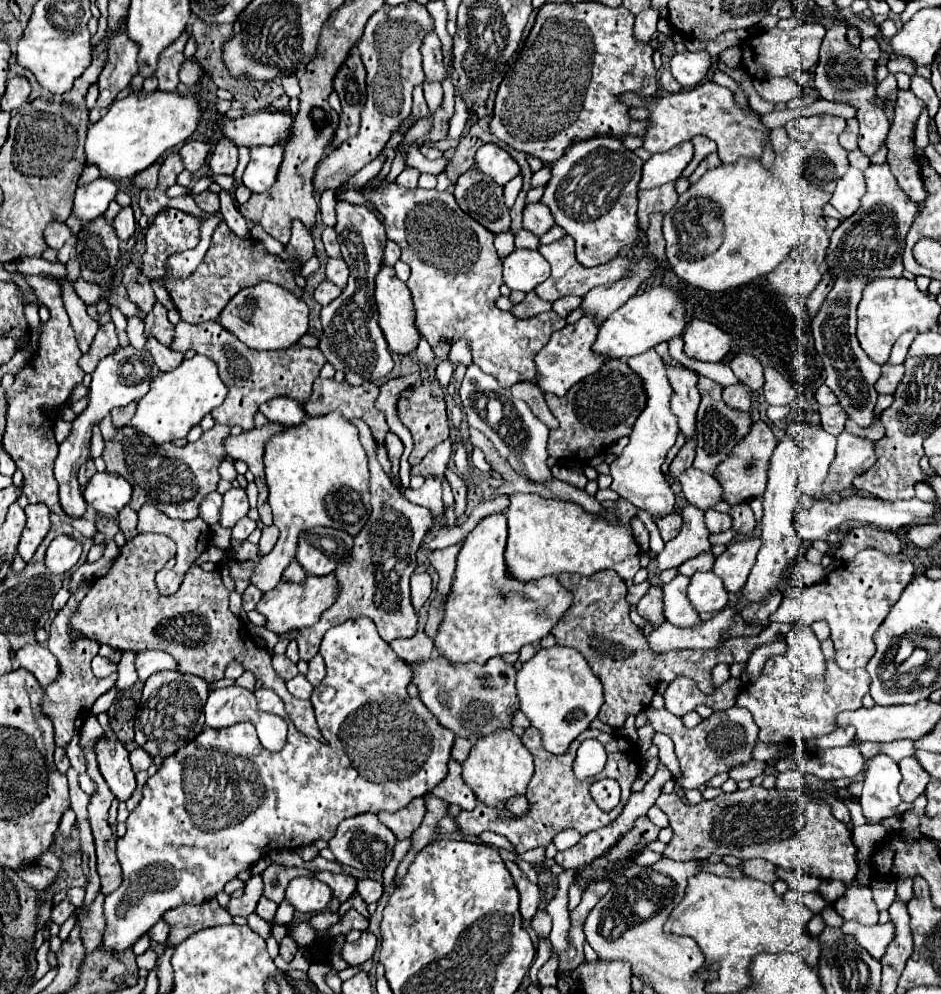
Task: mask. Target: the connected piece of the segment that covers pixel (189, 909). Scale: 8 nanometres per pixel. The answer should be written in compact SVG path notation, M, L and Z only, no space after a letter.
M212 898L204 901L204 905L180 905L176 909L168 909L168 913L164 913L164 921L170 925L168 945L178 945L200 929L233 923L233 917Z

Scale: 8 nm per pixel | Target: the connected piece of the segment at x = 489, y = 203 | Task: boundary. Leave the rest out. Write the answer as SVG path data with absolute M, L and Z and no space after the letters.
M476 169L466 171L454 185L456 203L464 213L484 225L490 233L510 231L510 215L502 199L502 187L494 181L486 181Z

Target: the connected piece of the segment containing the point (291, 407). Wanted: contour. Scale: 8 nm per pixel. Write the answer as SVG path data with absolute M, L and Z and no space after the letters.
M290 397L273 398L260 405L259 411L270 423L280 423L284 427L298 425L306 417L304 407L296 401L292 401Z

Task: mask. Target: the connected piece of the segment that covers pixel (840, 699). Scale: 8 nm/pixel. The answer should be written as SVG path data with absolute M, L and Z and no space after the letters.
M774 655L766 661L762 675L740 689L736 705L752 713L760 733L762 743L784 743L788 739L810 739L828 735L836 729L836 715L842 711L852 711L862 707L862 697L868 693L870 677L866 669L840 669L834 661L826 661L828 673L824 679L806 679L798 671L790 671L790 663L784 655Z

